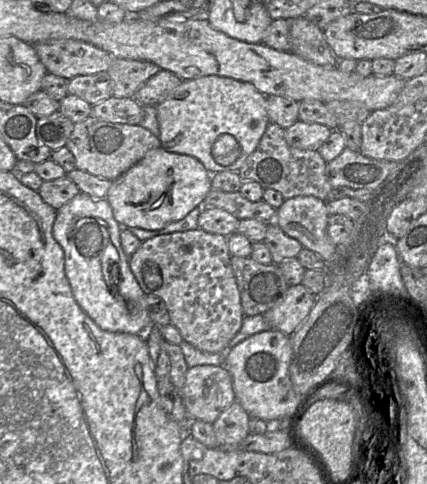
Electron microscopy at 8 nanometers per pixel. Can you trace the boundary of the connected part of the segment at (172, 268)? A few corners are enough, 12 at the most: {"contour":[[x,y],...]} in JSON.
{"contour":[[226,236],[146,239],[128,263],[185,342],[225,353],[245,316]]}

